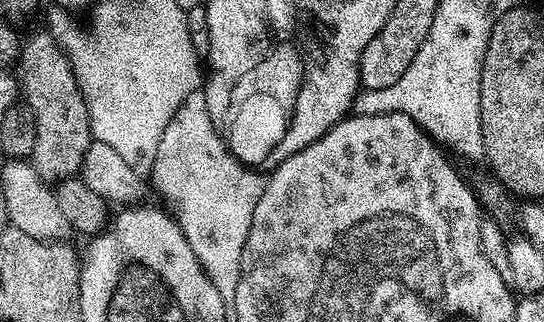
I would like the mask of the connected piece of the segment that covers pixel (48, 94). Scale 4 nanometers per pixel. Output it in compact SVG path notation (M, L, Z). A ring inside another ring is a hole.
M48 29L33 31L21 39L19 56L19 95L35 113L35 149L31 156L31 164L45 181L60 181L74 178L80 172L81 162L91 142L89 134L89 114L83 93L79 89L79 81L75 81L75 73L71 69L71 61L65 55Z

